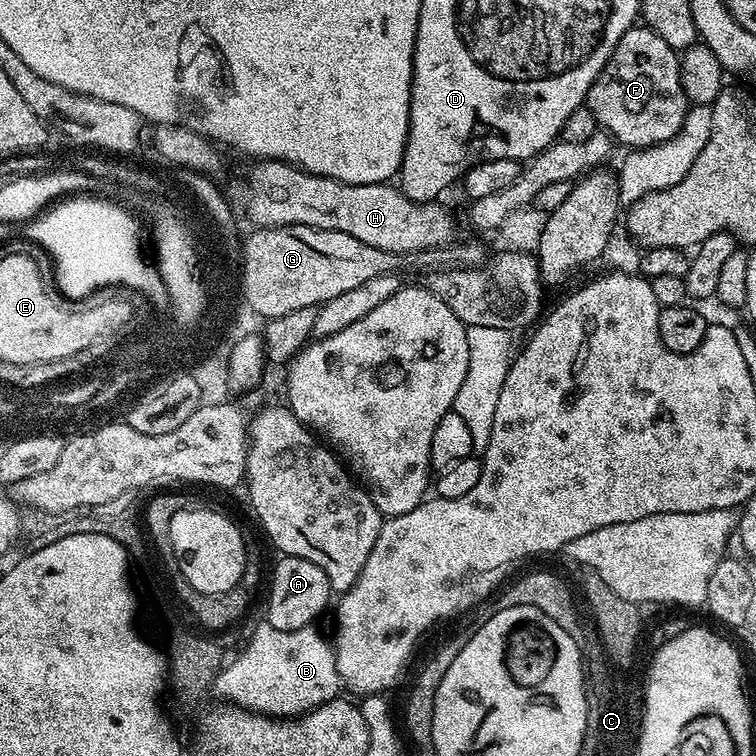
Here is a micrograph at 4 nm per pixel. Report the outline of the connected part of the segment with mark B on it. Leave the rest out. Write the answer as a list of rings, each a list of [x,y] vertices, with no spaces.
[[[260,622],[260,625],[253,630],[248,645],[229,664],[227,661],[221,667],[216,675],[214,692],[220,695],[221,701],[235,707],[277,718],[303,716],[305,712],[311,712],[313,708],[320,708],[323,704],[337,699],[341,695],[342,685],[336,669],[334,648],[329,637],[327,640],[318,629],[319,627],[309,626],[302,630],[274,630],[274,626]]]

